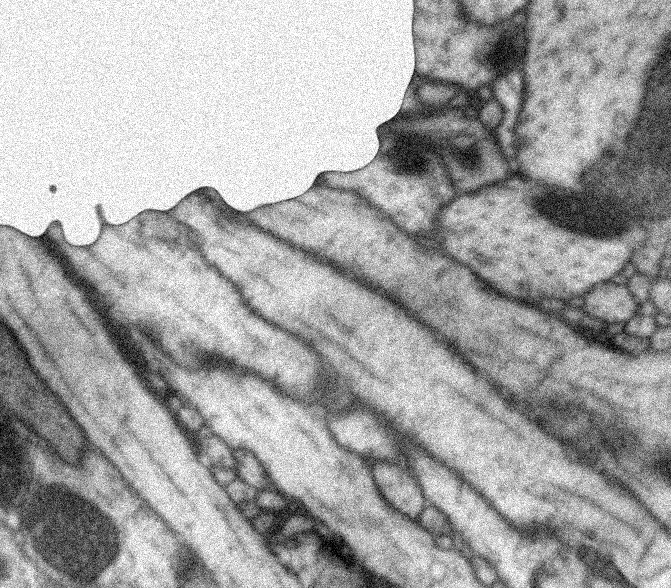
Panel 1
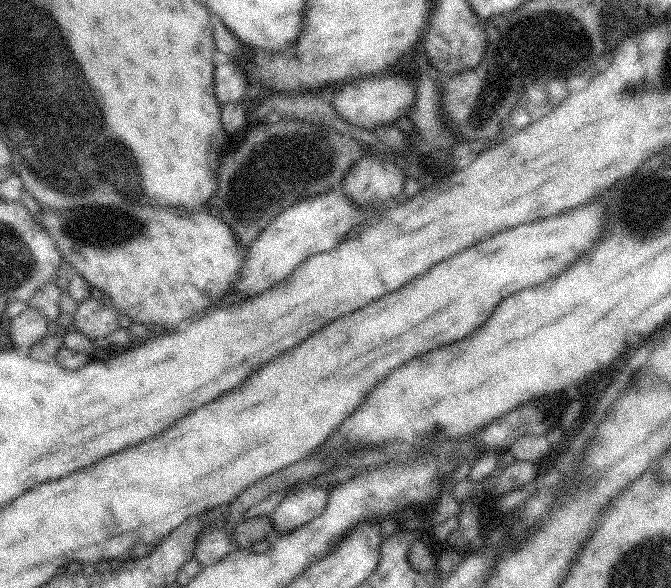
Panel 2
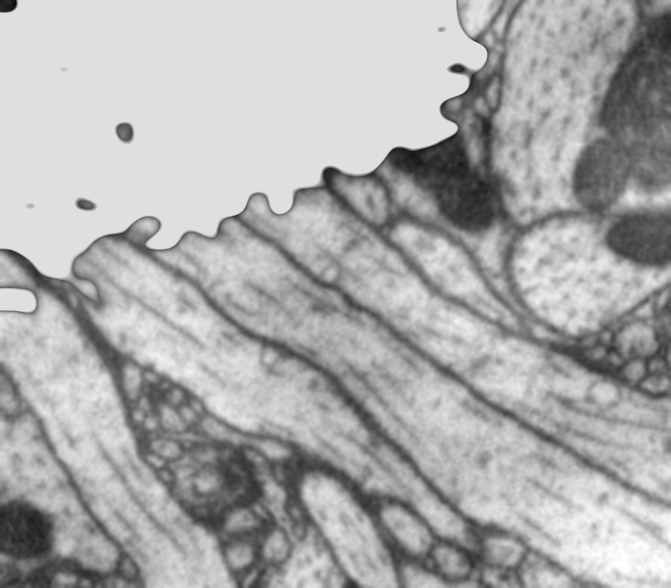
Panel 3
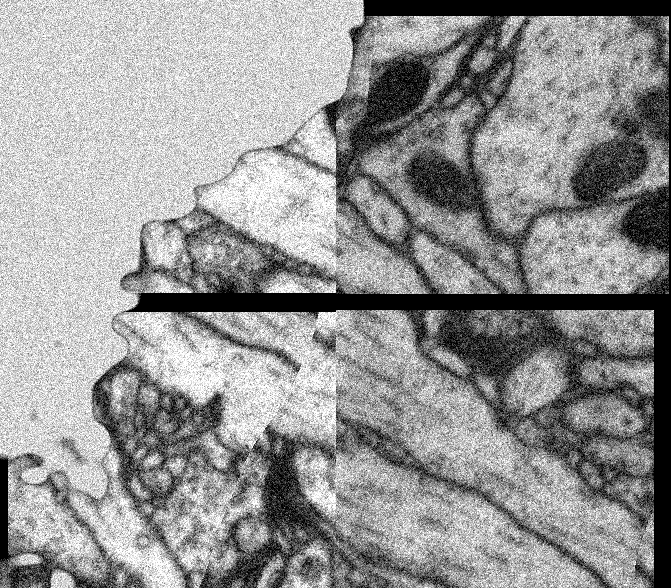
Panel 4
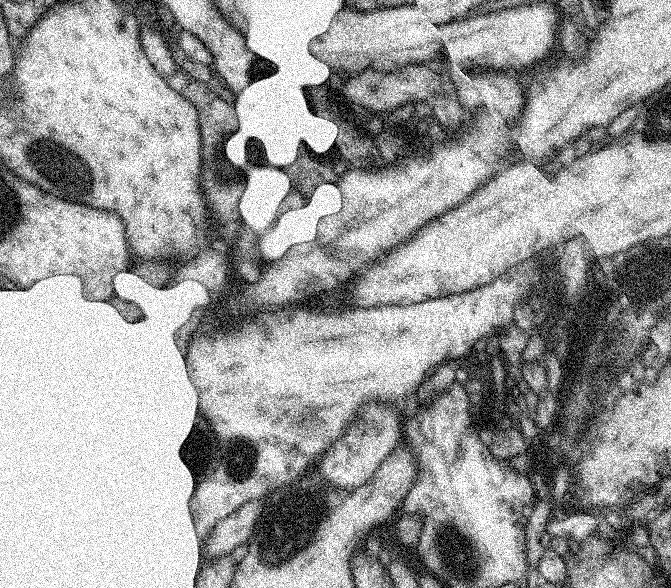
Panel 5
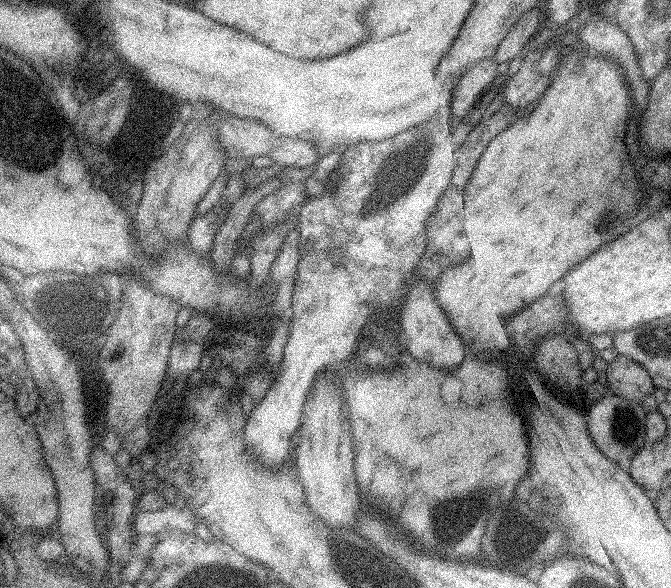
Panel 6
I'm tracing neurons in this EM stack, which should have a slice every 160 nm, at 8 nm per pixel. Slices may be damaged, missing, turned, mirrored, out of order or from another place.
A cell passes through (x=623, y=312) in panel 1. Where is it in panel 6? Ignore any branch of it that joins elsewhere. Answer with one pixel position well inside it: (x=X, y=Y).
(x=626, y=379)

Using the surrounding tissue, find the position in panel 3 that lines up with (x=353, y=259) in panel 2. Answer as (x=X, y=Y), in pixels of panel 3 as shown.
(x=363, y=255)

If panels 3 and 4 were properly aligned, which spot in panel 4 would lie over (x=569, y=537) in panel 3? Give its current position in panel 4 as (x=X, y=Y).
(x=232, y=204)

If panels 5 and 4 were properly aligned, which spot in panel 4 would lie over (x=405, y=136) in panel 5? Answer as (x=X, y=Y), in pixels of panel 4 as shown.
(x=570, y=470)

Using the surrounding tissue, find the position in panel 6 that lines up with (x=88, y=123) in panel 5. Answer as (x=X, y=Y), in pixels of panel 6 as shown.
(x=593, y=162)

